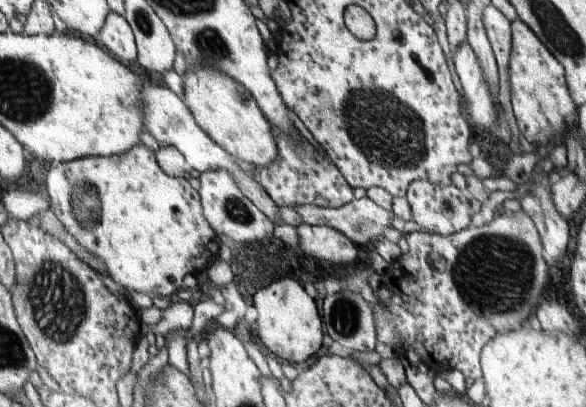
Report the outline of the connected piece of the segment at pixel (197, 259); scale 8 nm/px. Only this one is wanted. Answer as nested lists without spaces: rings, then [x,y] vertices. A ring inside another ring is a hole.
[[[142,142],[133,146],[128,153],[108,156],[108,157],[85,157],[77,160],[64,162],[63,164],[54,164],[47,174],[45,182],[47,192],[49,194],[50,209],[55,213],[55,216],[61,221],[65,230],[75,238],[75,240],[95,258],[99,258],[105,264],[105,270],[111,278],[129,290],[135,292],[143,292],[149,296],[170,297],[175,298],[175,294],[183,289],[183,281],[187,275],[198,275],[205,272],[205,268],[217,258],[219,254],[219,246],[217,246],[216,231],[213,230],[212,224],[208,219],[201,214],[201,204],[199,204],[199,192],[185,180],[184,177],[167,176],[159,164],[153,149],[150,149]]]

